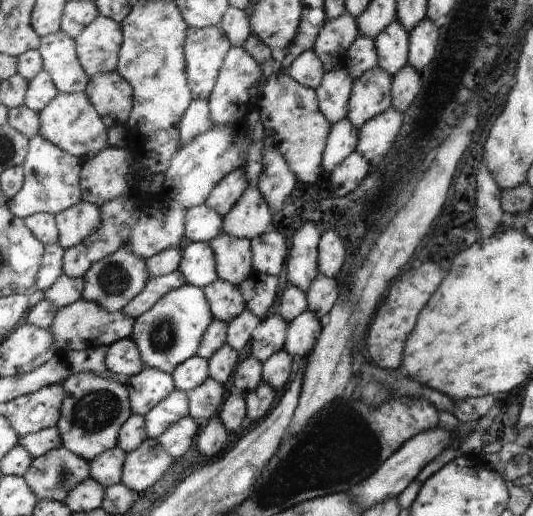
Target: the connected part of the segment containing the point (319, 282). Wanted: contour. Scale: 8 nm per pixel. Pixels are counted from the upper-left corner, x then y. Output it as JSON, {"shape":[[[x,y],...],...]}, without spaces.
{"shape":[[[319,274],[310,288],[305,292],[307,309],[315,314],[318,320],[325,320],[338,300],[340,290],[335,279]]]}

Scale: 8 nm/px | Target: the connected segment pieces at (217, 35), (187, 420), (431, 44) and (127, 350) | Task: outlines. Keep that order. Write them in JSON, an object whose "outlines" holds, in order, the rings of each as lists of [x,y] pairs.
{"outlines":[[[[221,26],[188,28],[184,44],[185,61],[188,63],[188,83],[192,88],[194,99],[207,99],[210,96],[222,68],[224,57],[231,47],[231,42]]],[[[184,417],[157,439],[174,458],[180,458],[192,446],[198,429],[199,426],[192,417]]],[[[430,19],[422,20],[409,34],[409,51],[407,64],[419,73],[428,66],[436,54],[438,29]]],[[[125,338],[110,347],[107,356],[108,368],[126,379],[137,377],[145,368],[138,350],[138,343],[132,338]]]]}

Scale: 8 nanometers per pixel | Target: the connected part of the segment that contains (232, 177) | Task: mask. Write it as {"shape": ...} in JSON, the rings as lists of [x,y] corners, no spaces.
{"shape":[[[234,169],[224,180],[218,182],[213,192],[209,194],[205,205],[214,209],[221,217],[223,217],[229,208],[240,198],[240,195],[246,188],[247,180],[244,178],[243,170]]]}

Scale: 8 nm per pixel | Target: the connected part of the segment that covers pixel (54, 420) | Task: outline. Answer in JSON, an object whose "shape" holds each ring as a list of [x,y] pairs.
{"shape":[[[64,383],[21,396],[6,404],[6,418],[21,438],[41,430],[57,427],[61,421],[67,392]]]}

